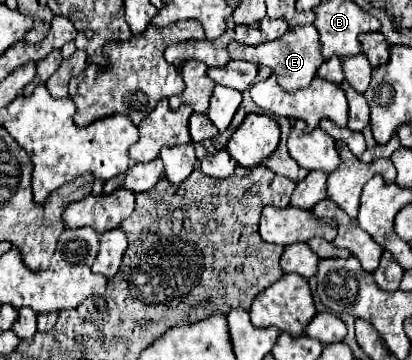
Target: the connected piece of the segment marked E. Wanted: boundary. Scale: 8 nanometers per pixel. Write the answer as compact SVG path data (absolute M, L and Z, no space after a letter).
M304 25L304 27L294 27L294 29L288 29L286 35L282 35L280 39L274 39L274 41L266 41L266 43L260 43L260 45L240 45L240 43L230 43L228 45L228 53L230 53L230 59L238 59L238 61L250 61L254 65L264 65L268 67L276 79L278 79L278 85L284 89L284 91L298 91L298 89L304 89L310 85L310 81L314 79L318 67L322 65L322 55L320 55L320 49L318 49L318 31L314 25Z

